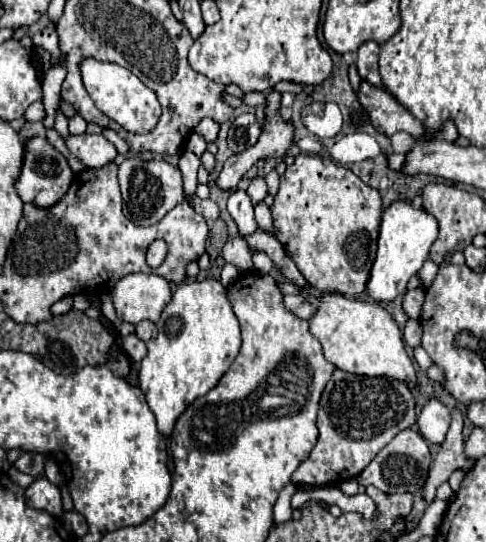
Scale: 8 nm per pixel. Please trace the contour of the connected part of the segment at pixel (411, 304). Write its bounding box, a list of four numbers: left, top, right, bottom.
[402,289,424,319]

